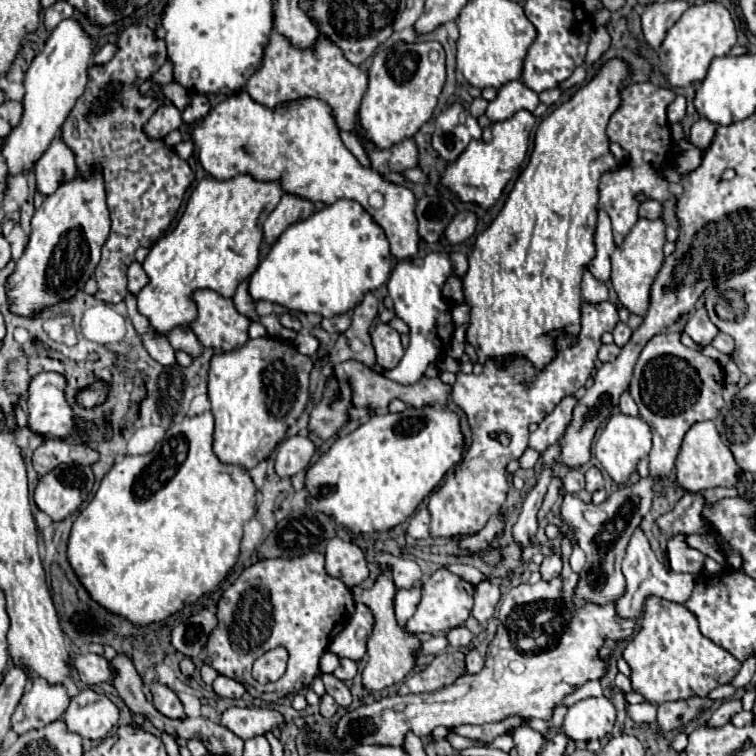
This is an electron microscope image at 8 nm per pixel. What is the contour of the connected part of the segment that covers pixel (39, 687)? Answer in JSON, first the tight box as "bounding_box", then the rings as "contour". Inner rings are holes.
{"bounding_box":[12,677,70,735],"contour":[[[32,677],[30,689],[24,693],[12,715],[12,729],[22,735],[30,729],[44,727],[60,719],[68,703],[70,697],[62,683],[52,685],[42,677]]]}

